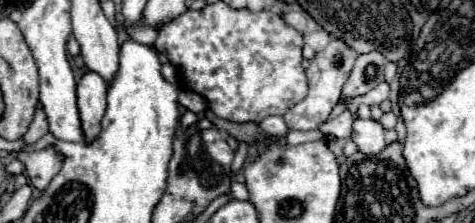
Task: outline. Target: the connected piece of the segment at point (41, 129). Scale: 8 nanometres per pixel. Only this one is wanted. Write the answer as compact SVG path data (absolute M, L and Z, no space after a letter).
M42 103L36 105L36 115L34 115L34 121L30 125L30 129L26 131L24 135L24 141L26 143L36 143L40 137L44 137L48 133L48 121L46 121L46 113L44 113L44 107Z

